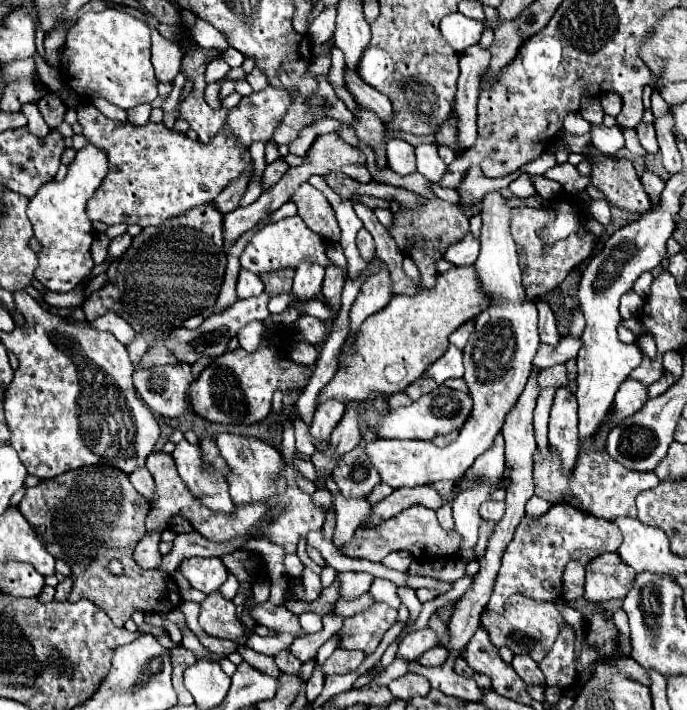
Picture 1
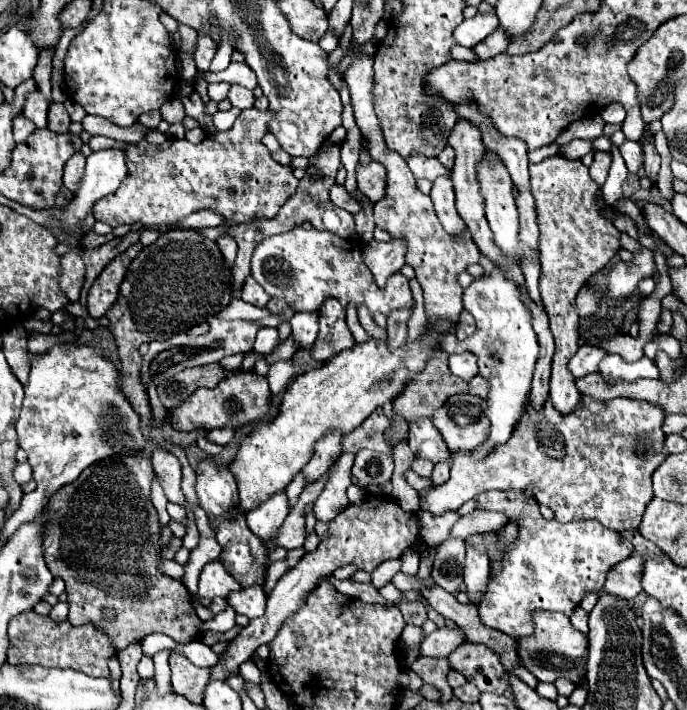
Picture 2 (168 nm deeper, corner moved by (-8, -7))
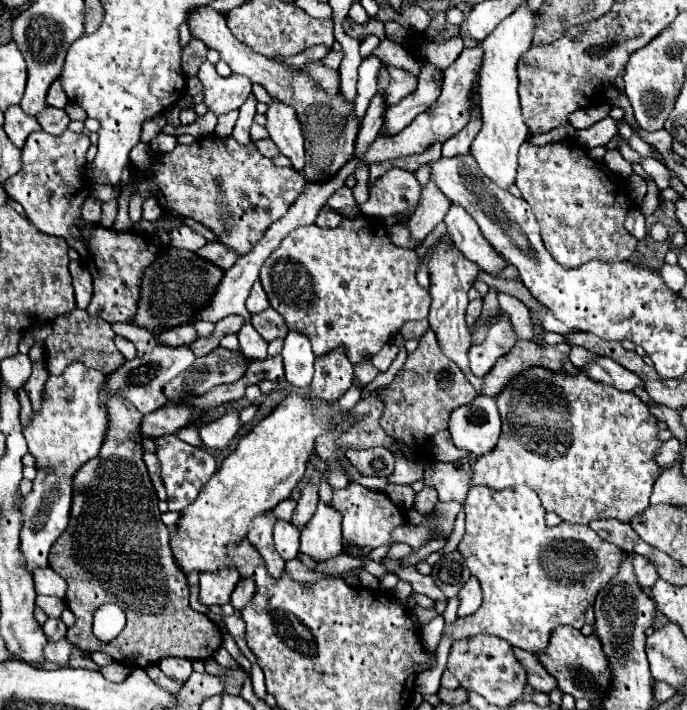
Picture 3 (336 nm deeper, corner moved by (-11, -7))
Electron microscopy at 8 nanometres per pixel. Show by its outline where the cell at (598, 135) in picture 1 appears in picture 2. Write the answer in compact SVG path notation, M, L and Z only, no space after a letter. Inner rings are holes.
M625 141L621 147L619 147L625 163L627 163L627 169L631 173L637 173L639 167L643 165L643 157L641 157L641 145L635 143L635 141Z

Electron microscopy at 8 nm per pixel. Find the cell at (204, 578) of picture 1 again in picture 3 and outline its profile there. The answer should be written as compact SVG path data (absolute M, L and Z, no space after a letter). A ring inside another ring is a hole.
M220 569L218 573L200 573L200 603L202 605L224 605L240 581L236 569Z

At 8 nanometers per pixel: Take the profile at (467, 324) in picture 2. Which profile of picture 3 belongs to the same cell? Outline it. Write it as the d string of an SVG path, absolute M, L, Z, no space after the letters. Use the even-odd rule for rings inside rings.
M474 299L468 303L468 309L466 309L466 323L468 325L474 325L474 321L480 317L480 311L482 311L482 299Z

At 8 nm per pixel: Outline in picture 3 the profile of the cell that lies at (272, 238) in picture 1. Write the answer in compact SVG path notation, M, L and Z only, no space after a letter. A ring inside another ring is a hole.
M356 215L342 219L336 229L320 229L318 225L298 227L288 233L276 251L264 261L260 269L260 283L290 331L306 335L312 343L316 357L328 355L342 347L352 365L358 365L364 357L376 355L390 339L400 331L406 321L420 321L430 311L430 291L422 289L416 281L418 253L414 249L396 247L388 237L388 227L382 219L368 219L368 215Z

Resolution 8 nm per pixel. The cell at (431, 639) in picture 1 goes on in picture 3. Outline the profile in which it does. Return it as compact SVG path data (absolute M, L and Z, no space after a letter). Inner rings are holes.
M472 485L464 501L464 513L466 533L458 543L458 551L464 555L472 577L476 577L482 587L482 605L476 615L456 619L456 623L448 627L454 639L488 633L512 643L518 649L538 655L546 651L548 639L558 625L572 625L574 629L584 627L584 613L594 603L598 591L616 575L624 555L622 549L600 539L588 525L572 525L562 521L558 527L548 527L544 521L546 511L538 495L524 485L502 491Z

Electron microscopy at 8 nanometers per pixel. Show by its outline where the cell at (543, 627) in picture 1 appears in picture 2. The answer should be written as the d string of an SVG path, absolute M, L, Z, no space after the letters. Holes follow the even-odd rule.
M535 611L531 621L535 627L533 635L517 639L517 653L521 665L529 669L539 681L553 683L557 677L565 677L579 685L583 673L583 659L587 657L587 637L581 631L577 631L569 623L569 617L563 613Z

